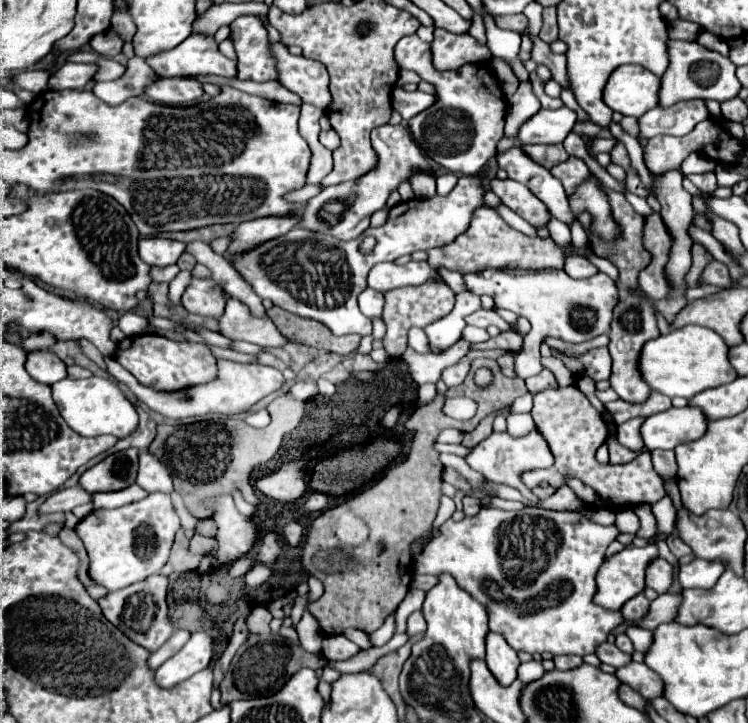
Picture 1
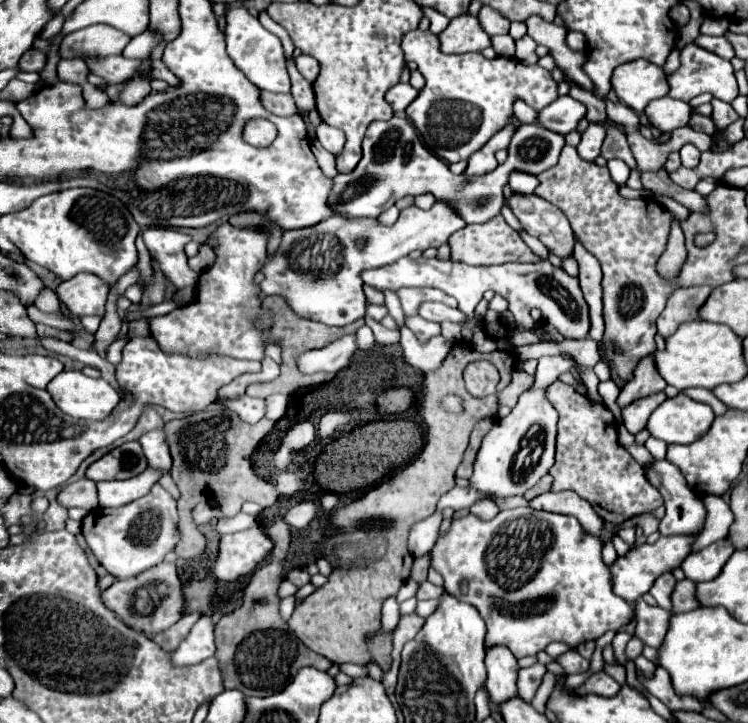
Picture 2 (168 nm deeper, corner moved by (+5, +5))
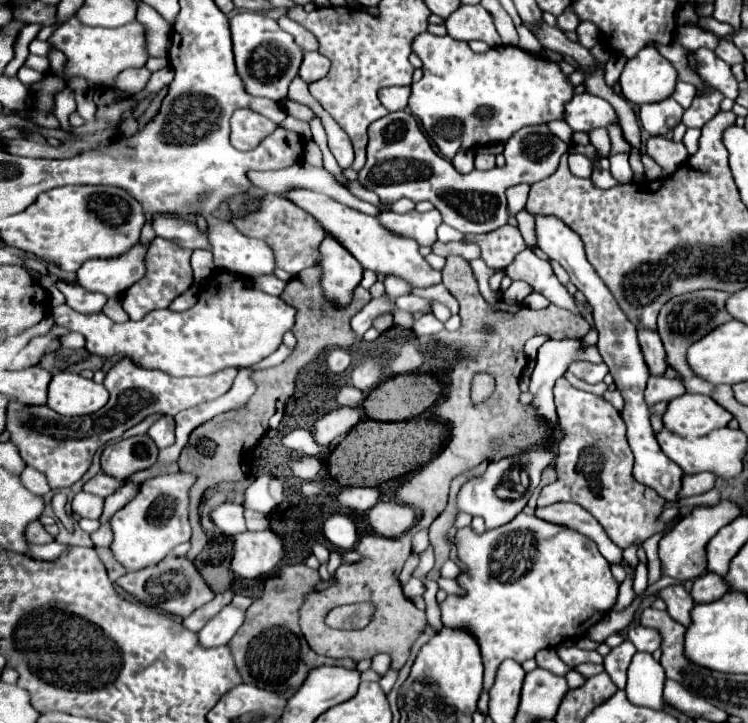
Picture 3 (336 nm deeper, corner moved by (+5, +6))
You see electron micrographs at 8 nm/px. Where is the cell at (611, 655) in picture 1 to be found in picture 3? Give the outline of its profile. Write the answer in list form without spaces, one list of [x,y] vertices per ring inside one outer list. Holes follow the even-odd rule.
[[[645,626],[631,628],[627,636],[639,652],[655,652],[661,644],[661,636],[657,636],[657,632],[653,632],[653,628],[645,628]]]

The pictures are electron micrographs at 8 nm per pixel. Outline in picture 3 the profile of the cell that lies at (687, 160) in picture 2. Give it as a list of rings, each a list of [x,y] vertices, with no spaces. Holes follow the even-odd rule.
[[[687,128],[685,136],[683,136],[683,144],[687,148],[687,154],[693,156],[693,152],[699,150],[699,136],[701,136],[701,130],[697,128]]]

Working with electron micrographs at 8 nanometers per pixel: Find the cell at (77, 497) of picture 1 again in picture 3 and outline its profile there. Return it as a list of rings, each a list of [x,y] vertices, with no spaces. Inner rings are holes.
[[[97,474],[97,476],[93,476],[89,482],[85,482],[83,492],[89,492],[89,494],[95,494],[95,496],[105,498],[105,496],[113,494],[113,492],[119,488],[119,484],[121,484],[119,480],[107,476],[107,474]]]

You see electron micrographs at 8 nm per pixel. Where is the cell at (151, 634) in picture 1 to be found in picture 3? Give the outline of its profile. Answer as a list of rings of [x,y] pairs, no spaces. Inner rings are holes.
[[[167,556],[159,564],[147,566],[137,572],[127,572],[125,576],[121,576],[117,580],[117,584],[143,606],[157,608],[157,598],[159,598],[159,610],[179,616],[179,618],[187,618],[191,612],[195,612],[197,608],[201,608],[203,604],[207,604],[209,600],[215,598],[215,594],[207,588],[201,574],[195,570],[193,562],[185,556],[181,556],[181,558]]]

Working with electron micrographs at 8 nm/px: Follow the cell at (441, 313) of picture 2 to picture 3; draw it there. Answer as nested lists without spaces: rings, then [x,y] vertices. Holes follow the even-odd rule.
[[[405,294],[405,296],[399,296],[397,298],[397,308],[405,310],[405,312],[411,312],[411,314],[429,314],[431,312],[431,302],[425,300],[425,298],[419,298],[419,296],[413,296],[413,294]]]

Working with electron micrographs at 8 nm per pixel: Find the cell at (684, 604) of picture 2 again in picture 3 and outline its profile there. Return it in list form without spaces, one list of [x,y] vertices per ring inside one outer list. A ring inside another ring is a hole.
[[[711,572],[699,576],[693,586],[691,586],[691,598],[695,604],[703,604],[703,602],[713,602],[717,598],[721,598],[727,592],[725,582],[721,576],[713,576]]]

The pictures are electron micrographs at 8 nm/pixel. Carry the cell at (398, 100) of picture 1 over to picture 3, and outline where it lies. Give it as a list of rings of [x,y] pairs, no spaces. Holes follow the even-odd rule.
[[[389,86],[381,88],[379,92],[379,100],[389,112],[405,110],[409,96],[411,96],[411,86]]]

